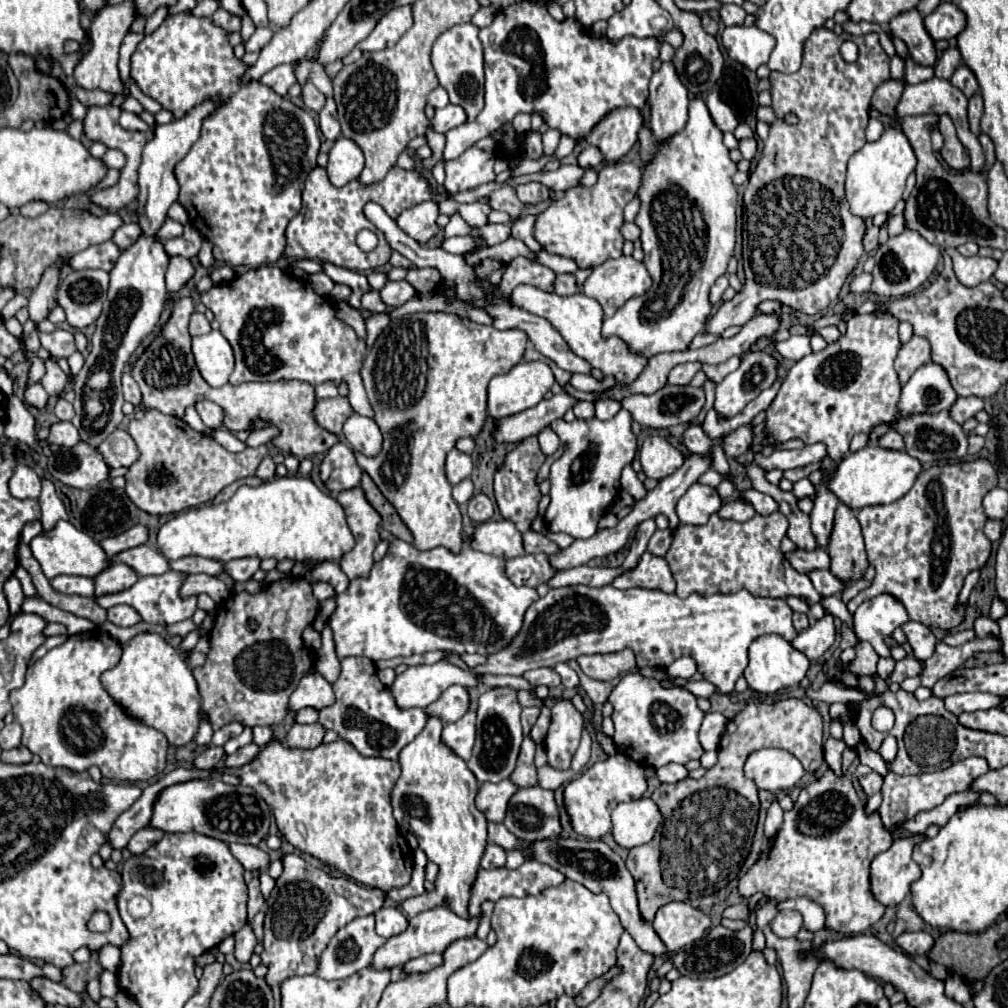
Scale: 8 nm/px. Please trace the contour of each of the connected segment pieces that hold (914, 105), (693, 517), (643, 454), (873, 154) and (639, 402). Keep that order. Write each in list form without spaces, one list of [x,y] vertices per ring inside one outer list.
[[[933,76],[933,78],[925,80],[925,82],[913,84],[913,86],[907,84],[905,90],[903,90],[903,96],[901,96],[901,100],[899,100],[899,106],[897,106],[897,116],[905,118],[905,116],[917,116],[917,114],[939,114],[939,116],[941,116],[941,114],[947,114],[947,116],[951,116],[951,120],[955,122],[959,140],[961,140],[961,142],[965,144],[965,148],[969,150],[971,170],[983,168],[983,162],[985,162],[985,158],[983,158],[983,148],[981,148],[977,136],[971,134],[971,130],[969,130],[967,98],[965,98],[965,94],[963,94],[957,86],[953,86],[949,80],[943,80],[943,78],[937,78],[937,76]]]
[[[695,482],[689,486],[689,490],[683,494],[683,498],[677,504],[677,516],[681,524],[705,524],[711,514],[715,514],[721,508],[723,500],[717,494],[717,488]]]
[[[649,436],[641,446],[639,460],[643,464],[643,472],[647,474],[647,478],[661,480],[673,474],[683,464],[685,456],[677,446],[673,446],[665,438]]]
[[[885,128],[877,142],[867,142],[861,150],[857,150],[847,166],[847,180],[845,180],[845,198],[849,202],[851,214],[859,218],[873,218],[875,214],[883,212],[889,214],[905,190],[907,176],[915,170],[917,158],[907,136],[899,130]]]
[[[665,386],[653,394],[633,394],[621,400],[621,406],[625,410],[629,410],[631,418],[635,422],[639,422],[643,428],[651,428],[651,430],[665,430],[671,428],[675,424],[691,424],[695,422],[697,414],[703,410],[705,404],[705,396],[703,396],[703,388],[693,388],[693,386]]]

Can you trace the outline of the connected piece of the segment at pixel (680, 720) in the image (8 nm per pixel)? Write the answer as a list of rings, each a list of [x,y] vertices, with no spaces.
[[[629,672],[621,678],[609,696],[613,704],[615,722],[615,746],[617,752],[639,762],[647,768],[661,768],[669,762],[687,764],[693,758],[701,758],[705,752],[699,742],[699,726],[703,712],[697,708],[697,700],[683,688],[663,688],[655,678],[645,678],[639,672]]]

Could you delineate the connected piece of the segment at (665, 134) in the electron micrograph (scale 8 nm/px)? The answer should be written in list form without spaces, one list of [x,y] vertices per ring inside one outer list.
[[[663,62],[661,70],[653,72],[649,82],[649,106],[649,128],[657,144],[685,128],[689,98],[687,90],[675,76],[671,62]]]

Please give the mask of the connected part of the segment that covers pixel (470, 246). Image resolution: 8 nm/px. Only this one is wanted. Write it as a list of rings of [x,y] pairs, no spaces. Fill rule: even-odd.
[[[455,236],[443,241],[441,247],[452,254],[469,254],[475,250],[475,240],[471,236]]]

